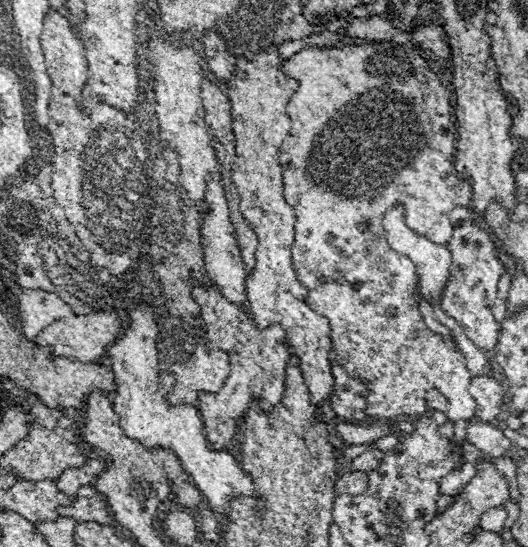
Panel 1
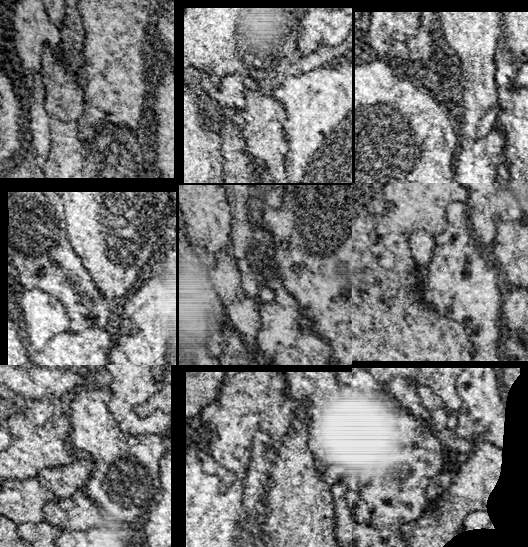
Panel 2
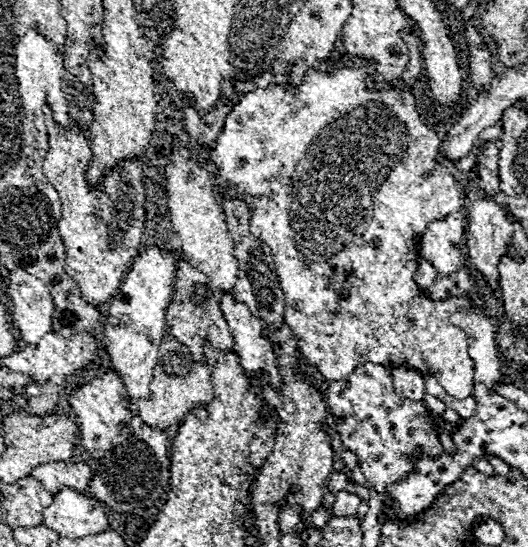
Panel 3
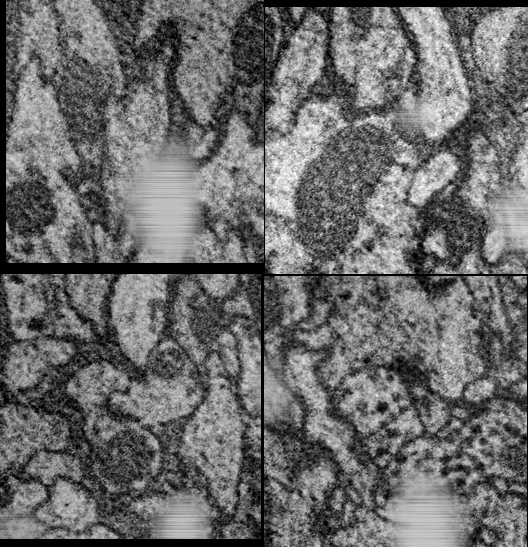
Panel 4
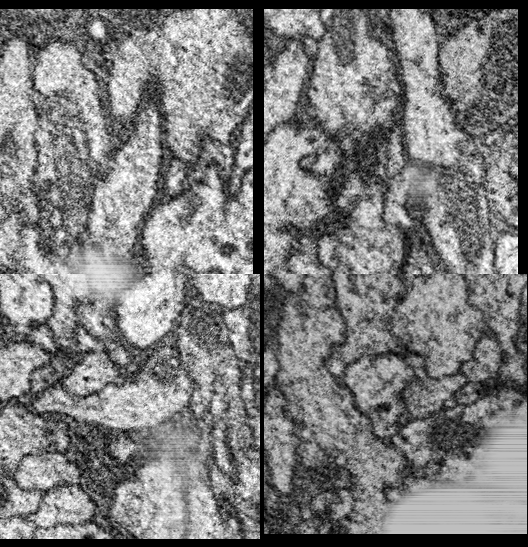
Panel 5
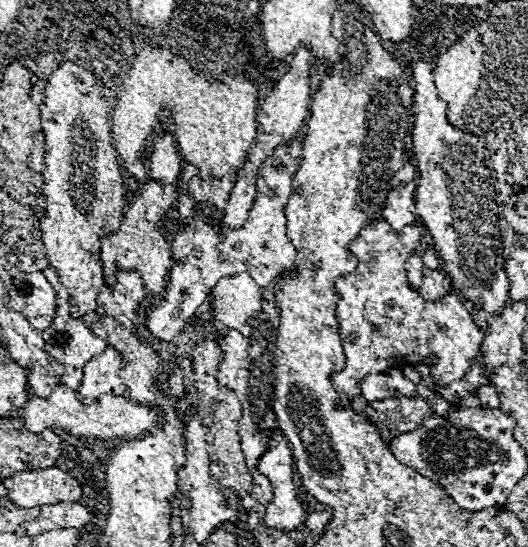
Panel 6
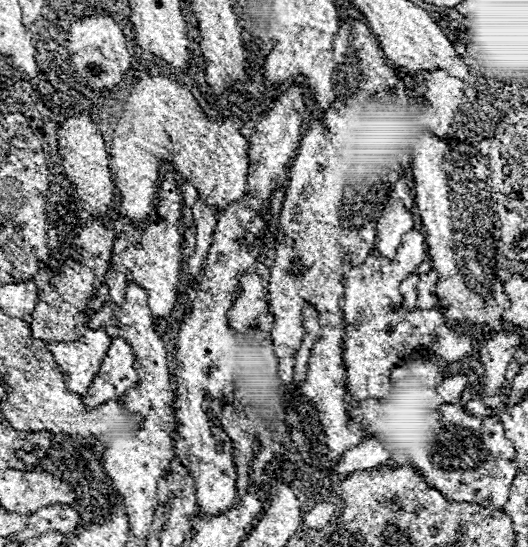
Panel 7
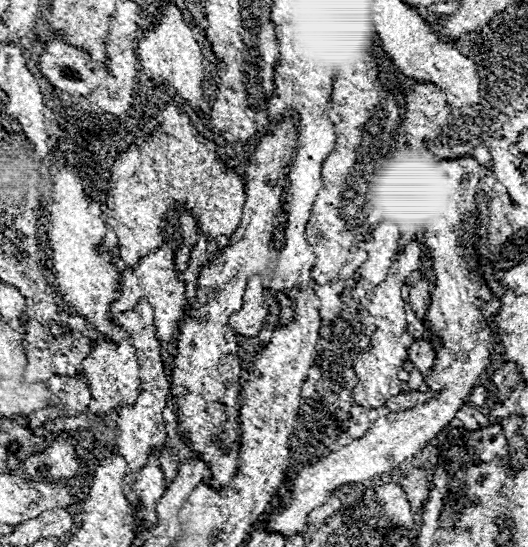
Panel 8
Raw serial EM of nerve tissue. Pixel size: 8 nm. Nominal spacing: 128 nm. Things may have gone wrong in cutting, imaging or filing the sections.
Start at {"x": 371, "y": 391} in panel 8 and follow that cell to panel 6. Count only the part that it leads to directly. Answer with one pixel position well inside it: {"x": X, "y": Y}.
{"x": 385, "y": 326}

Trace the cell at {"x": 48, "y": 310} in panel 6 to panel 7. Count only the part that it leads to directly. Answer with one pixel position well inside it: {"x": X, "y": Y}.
{"x": 18, "y": 301}

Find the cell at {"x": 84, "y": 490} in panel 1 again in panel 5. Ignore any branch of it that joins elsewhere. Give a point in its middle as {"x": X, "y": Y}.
{"x": 68, "y": 504}

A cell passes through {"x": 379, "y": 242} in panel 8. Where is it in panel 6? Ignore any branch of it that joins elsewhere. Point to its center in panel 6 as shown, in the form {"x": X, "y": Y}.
{"x": 400, "y": 202}

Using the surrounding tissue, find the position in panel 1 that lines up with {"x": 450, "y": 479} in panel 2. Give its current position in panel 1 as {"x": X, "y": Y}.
{"x": 458, "y": 476}

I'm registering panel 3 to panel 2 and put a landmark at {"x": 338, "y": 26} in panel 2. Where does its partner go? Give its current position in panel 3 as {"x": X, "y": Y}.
{"x": 330, "y": 19}

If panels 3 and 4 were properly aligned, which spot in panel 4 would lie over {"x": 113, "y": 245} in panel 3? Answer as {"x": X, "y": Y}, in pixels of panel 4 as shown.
{"x": 118, "y": 234}

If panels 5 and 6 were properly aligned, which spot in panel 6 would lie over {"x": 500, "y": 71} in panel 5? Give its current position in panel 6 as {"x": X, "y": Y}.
{"x": 511, "y": 63}

